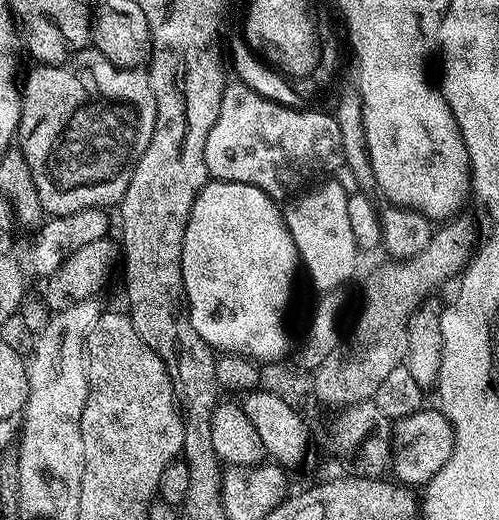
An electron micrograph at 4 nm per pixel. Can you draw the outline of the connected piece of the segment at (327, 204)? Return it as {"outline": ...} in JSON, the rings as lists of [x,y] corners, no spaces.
{"outline":[[[336,180],[321,181],[316,184],[321,186],[313,185],[297,193],[287,203],[289,206],[285,205],[282,210],[284,222],[288,225],[296,251],[300,254],[303,273],[308,273],[309,280],[320,292],[333,291],[338,287],[336,285],[346,281],[355,272],[358,257],[354,236],[351,235],[350,220],[347,219],[346,213],[349,191],[344,190],[342,183],[332,181]]]}

